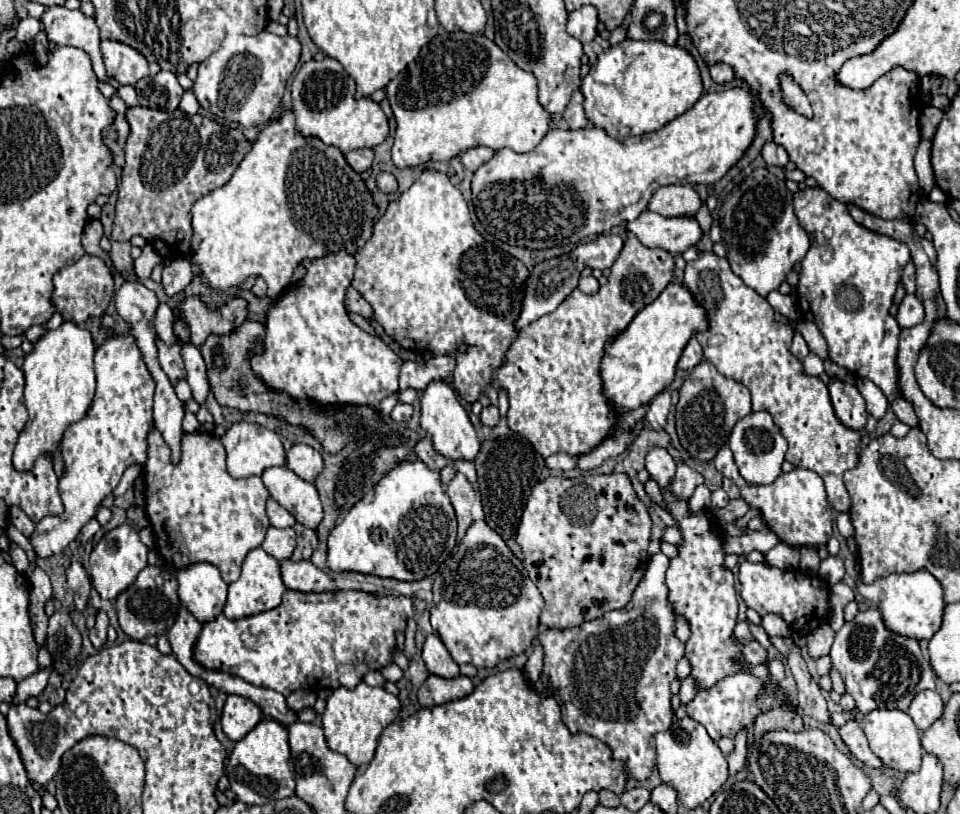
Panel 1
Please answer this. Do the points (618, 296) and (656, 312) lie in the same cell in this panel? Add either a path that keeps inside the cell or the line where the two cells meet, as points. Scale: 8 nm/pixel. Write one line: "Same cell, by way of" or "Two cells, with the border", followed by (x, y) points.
Two cells, with the border (606, 350), (606, 344), (622, 334), (630, 326), (632, 320), (648, 304), (652, 304), (664, 291), (664, 288), (674, 280)

